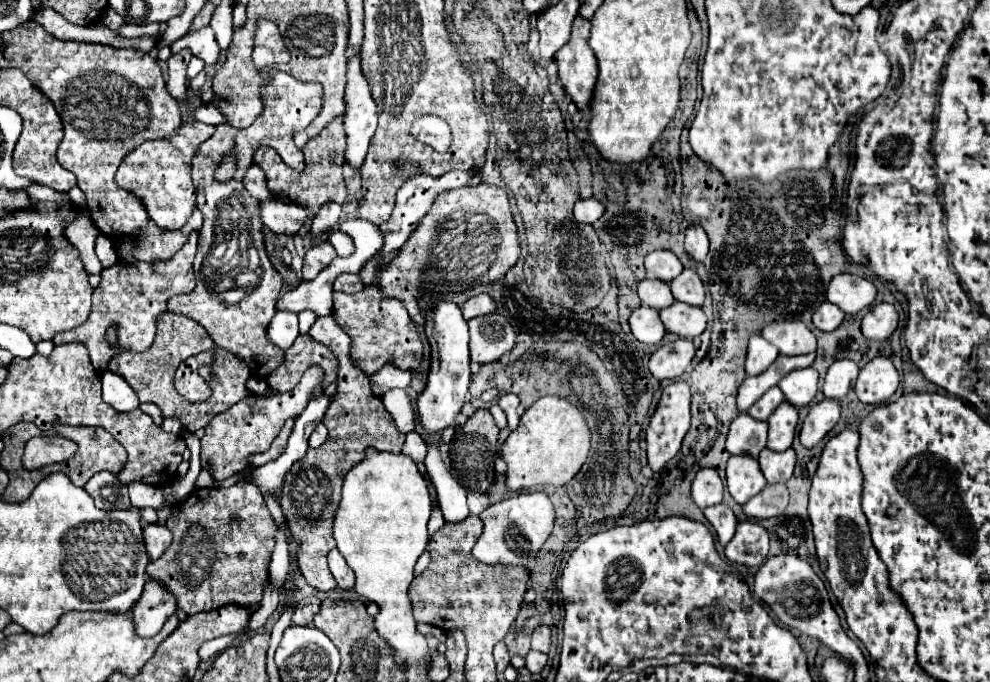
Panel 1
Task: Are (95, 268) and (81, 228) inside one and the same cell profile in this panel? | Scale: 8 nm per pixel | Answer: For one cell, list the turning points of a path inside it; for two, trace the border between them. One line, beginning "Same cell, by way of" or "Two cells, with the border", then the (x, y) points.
Same cell, by way of (87, 248)

